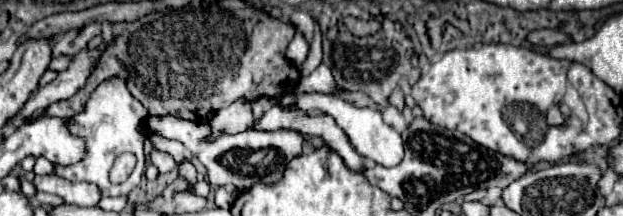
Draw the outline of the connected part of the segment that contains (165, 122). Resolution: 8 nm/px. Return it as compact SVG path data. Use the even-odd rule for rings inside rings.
M149 117L149 131L159 133L167 139L181 141L207 169L207 179L211 185L233 185L239 191L247 191L251 185L255 185L259 179L265 185L273 185L283 177L283 171L291 157L299 157L301 149L305 145L305 139L299 131L291 129L277 129L277 131L253 131L247 129L237 135L219 135L215 141L209 141L211 127L207 123L195 123L175 117ZM259 165L261 165L261 177L259 177Z

